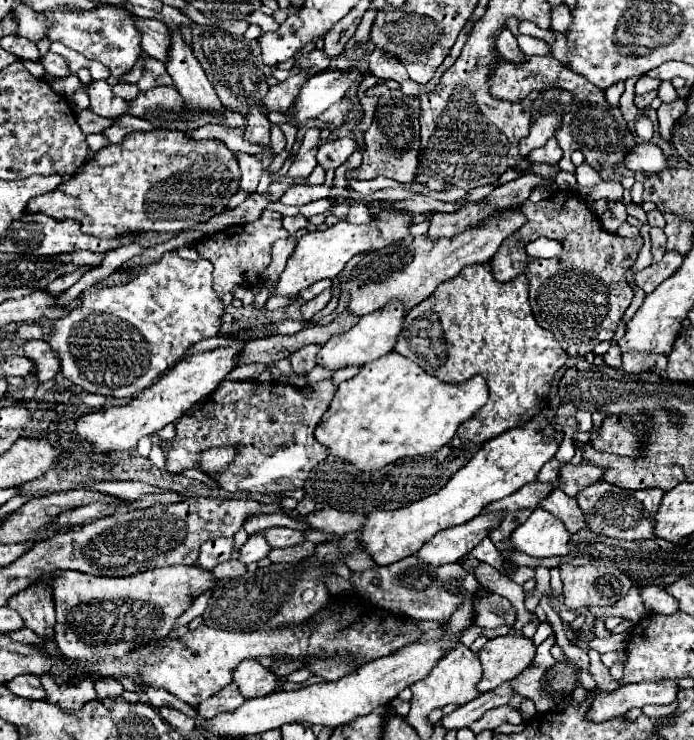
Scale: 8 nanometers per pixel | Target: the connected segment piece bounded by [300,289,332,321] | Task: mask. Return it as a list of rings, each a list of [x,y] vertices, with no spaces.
[[[326,289],[326,291],[322,291],[320,295],[316,295],[314,299],[306,301],[306,303],[300,307],[304,321],[312,319],[312,317],[314,317],[318,311],[322,311],[322,309],[328,305],[328,301],[330,301],[330,299],[332,299],[332,291],[330,291],[330,289]]]

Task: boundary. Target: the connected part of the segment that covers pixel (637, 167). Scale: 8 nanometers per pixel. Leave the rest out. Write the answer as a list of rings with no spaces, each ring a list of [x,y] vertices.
[[[636,143],[624,157],[622,165],[634,173],[656,173],[668,167],[668,159],[654,143]]]

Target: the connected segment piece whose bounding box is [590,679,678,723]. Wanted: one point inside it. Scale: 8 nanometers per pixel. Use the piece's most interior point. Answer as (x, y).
(606, 706)

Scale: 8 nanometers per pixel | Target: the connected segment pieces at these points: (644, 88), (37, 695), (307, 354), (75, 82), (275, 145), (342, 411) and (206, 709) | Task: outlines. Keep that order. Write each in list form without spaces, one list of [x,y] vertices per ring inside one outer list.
[[[644,75],[644,77],[640,77],[640,81],[636,83],[636,93],[638,95],[642,95],[642,93],[648,93],[648,91],[656,91],[658,87],[660,87],[660,79],[652,79],[652,77],[648,77],[648,75]]]
[[[20,675],[18,679],[10,681],[6,687],[14,695],[18,695],[18,697],[26,697],[26,699],[46,699],[46,691],[44,691],[40,679],[34,677],[34,675]]]
[[[306,345],[300,351],[292,353],[288,357],[290,363],[292,363],[292,371],[300,373],[300,375],[312,371],[316,367],[316,355],[318,355],[318,351],[320,351],[320,345]]]
[[[70,75],[70,77],[66,77],[66,79],[56,79],[56,81],[52,81],[50,85],[54,87],[54,91],[58,91],[58,93],[64,95],[64,97],[70,97],[70,95],[74,95],[78,89],[82,89],[82,83],[80,83],[80,79],[78,79],[76,75]]]
[[[272,123],[270,125],[270,147],[268,147],[268,151],[270,153],[280,153],[284,147],[286,147],[286,137],[284,137],[280,125]]]
[[[392,351],[390,355],[366,363],[356,377],[338,385],[326,415],[320,419],[314,431],[314,437],[328,449],[330,455],[352,463],[360,471],[376,471],[398,459],[430,455],[442,449],[456,435],[456,429],[464,421],[472,419],[486,405],[486,401],[488,387],[482,377],[474,377],[472,381],[458,385],[440,383],[434,379],[434,375],[426,375],[414,361]]]
[[[234,683],[226,685],[222,691],[218,691],[216,695],[212,695],[210,699],[202,701],[198,705],[198,715],[212,719],[218,713],[226,713],[226,711],[234,711],[236,707],[240,707],[246,699],[242,697],[242,693],[238,691],[238,687],[234,687]]]

